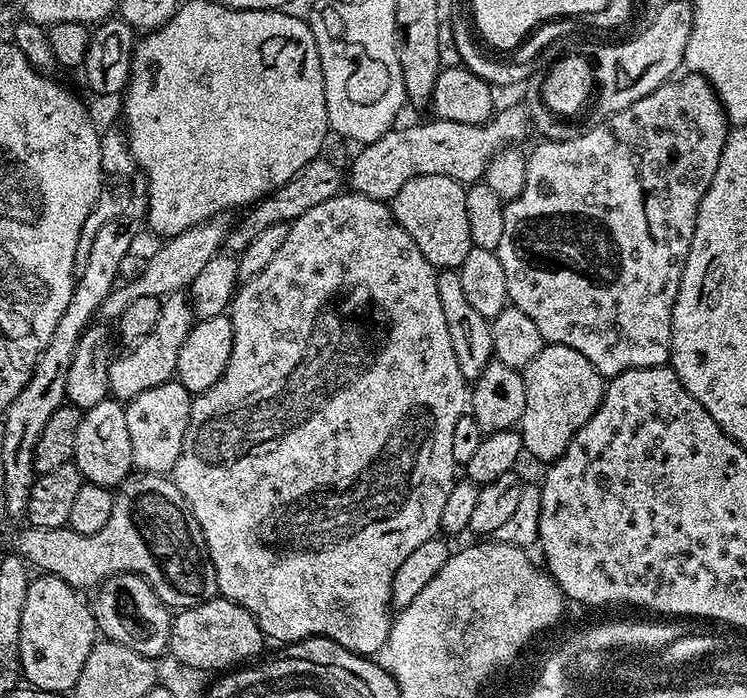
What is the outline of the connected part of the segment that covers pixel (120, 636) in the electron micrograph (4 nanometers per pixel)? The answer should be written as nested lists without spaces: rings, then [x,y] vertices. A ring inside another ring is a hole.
[[[122,572],[105,580],[95,593],[96,601],[93,599],[90,604],[99,635],[134,650],[134,654],[149,658],[157,658],[163,652],[165,655],[174,616],[168,605],[161,602],[160,592],[152,588],[155,587],[149,581],[133,572]]]

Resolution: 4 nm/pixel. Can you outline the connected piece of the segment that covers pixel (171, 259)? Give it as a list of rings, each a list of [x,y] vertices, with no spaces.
[[[220,218],[208,220],[182,234],[167,237],[158,254],[151,256],[141,267],[144,269],[129,284],[121,283],[112,289],[106,302],[102,302],[98,313],[99,319],[104,322],[116,322],[126,310],[126,306],[137,301],[138,298],[161,299],[175,292],[187,290],[194,282],[194,278],[198,278],[202,266],[206,266],[206,262],[210,262],[210,258],[214,258],[221,251],[226,235],[226,227],[224,228],[222,221],[223,219]]]

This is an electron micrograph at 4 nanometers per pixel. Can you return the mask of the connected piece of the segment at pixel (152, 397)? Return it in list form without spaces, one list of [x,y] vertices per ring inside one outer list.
[[[173,378],[124,404],[126,426],[130,429],[133,469],[144,474],[171,473],[172,467],[178,462],[178,454],[182,454],[182,442],[186,438],[193,399],[193,393]]]

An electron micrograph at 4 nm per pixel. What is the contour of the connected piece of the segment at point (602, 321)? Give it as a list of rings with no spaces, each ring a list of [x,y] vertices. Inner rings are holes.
[[[684,74],[681,80],[678,79],[668,80],[620,113],[594,123],[596,125],[589,132],[581,131],[569,140],[546,140],[537,143],[537,148],[527,153],[526,186],[522,194],[507,201],[504,206],[506,227],[502,230],[502,242],[498,242],[495,253],[502,262],[502,270],[506,270],[509,301],[534,321],[534,326],[538,326],[538,334],[542,334],[545,342],[578,350],[578,354],[586,357],[605,378],[617,376],[626,370],[659,368],[669,363],[672,355],[672,311],[682,282],[682,270],[690,254],[690,242],[694,238],[700,200],[706,190],[710,190],[710,182],[714,182],[714,170],[718,170],[718,158],[722,158],[722,150],[726,146],[730,131],[728,115],[724,112],[720,99],[716,97],[710,81],[695,74]]]

